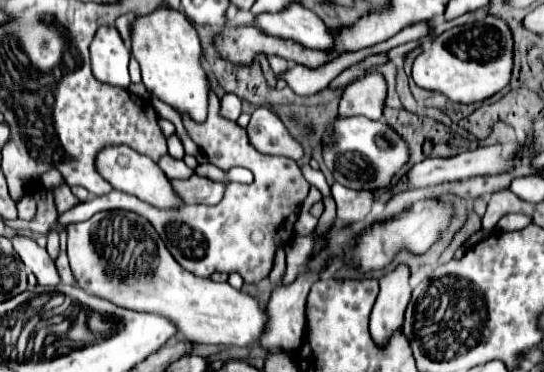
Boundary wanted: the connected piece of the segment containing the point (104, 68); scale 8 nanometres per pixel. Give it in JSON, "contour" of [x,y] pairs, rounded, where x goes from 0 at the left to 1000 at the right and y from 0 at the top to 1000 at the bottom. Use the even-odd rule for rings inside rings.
{"contour":[[[186,70],[164,124],[171,204],[189,226],[233,237],[237,215],[237,156],[241,140],[226,118],[211,70]]]}

